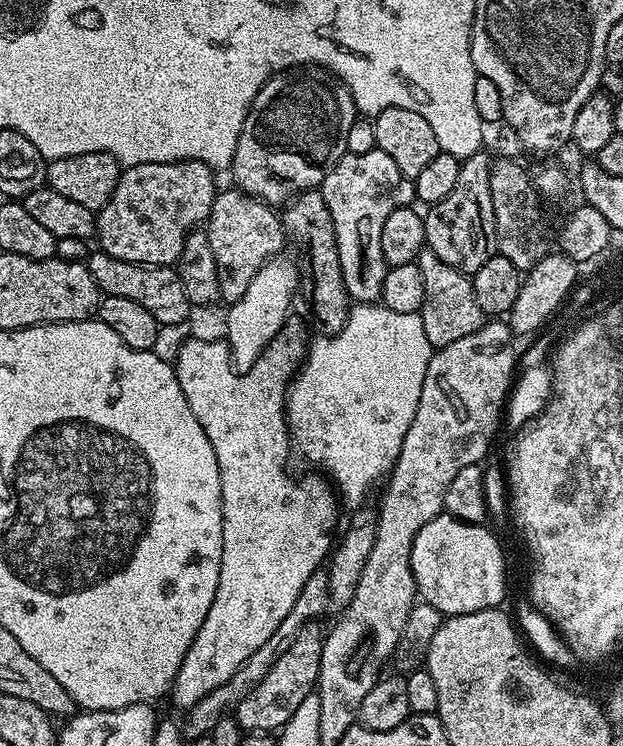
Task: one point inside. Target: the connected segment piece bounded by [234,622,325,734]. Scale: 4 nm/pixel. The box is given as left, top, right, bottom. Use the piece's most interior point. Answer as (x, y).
(271, 704)

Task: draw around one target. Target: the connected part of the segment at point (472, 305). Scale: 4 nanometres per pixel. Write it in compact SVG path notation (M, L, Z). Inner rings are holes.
M430 251L420 253L419 266L422 270L422 283L426 286L424 305L419 313L422 327L426 330L426 338L433 349L450 346L450 342L458 342L458 338L466 338L466 334L474 334L474 330L486 323L482 306L474 302L474 290L471 279L465 273L454 270L454 266L446 266L438 254Z

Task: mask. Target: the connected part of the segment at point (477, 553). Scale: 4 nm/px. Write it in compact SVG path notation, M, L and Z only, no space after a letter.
M441 514L433 518L430 522L426 522L426 526L422 526L422 530L418 530L418 534L414 538L414 546L410 550L410 566L414 574L414 582L419 599L425 604L434 606L445 617L461 616L462 614L474 614L478 610L486 610L487 608L501 607L505 602L504 591L508 588L508 568L504 565L504 548L500 545L500 540L494 533L484 524L467 524L464 520L455 520L453 516Z

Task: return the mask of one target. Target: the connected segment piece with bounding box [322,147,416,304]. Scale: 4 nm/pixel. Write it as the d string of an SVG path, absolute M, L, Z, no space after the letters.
M380 148L370 150L370 154L346 154L336 165L328 171L322 185L322 191L326 198L326 206L330 206L330 218L334 218L334 230L338 234L338 258L342 258L342 278L346 282L346 290L353 301L361 304L370 304L379 301L382 294L382 282L386 278L389 267L386 258L382 258L382 222L386 222L386 218L390 218L390 214L395 208L402 208L411 205L416 200L416 185L409 177L402 174L402 170L398 170L398 166L394 163L394 158L390 158L390 154L386 154Z

